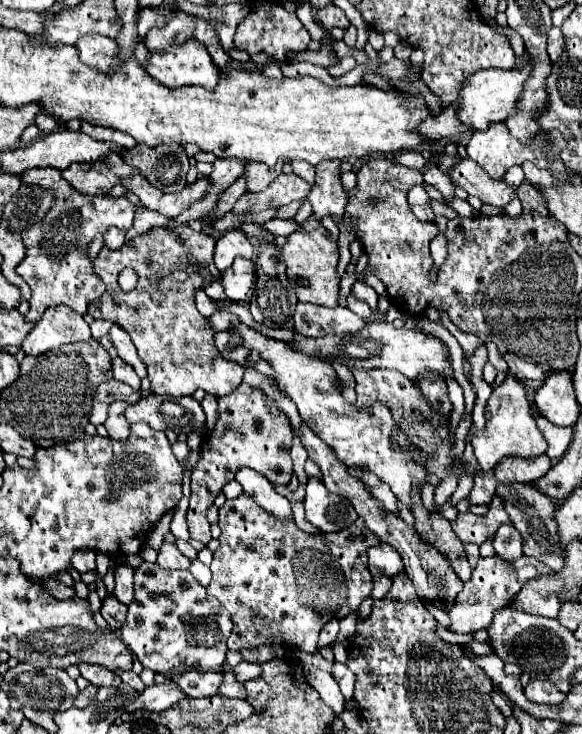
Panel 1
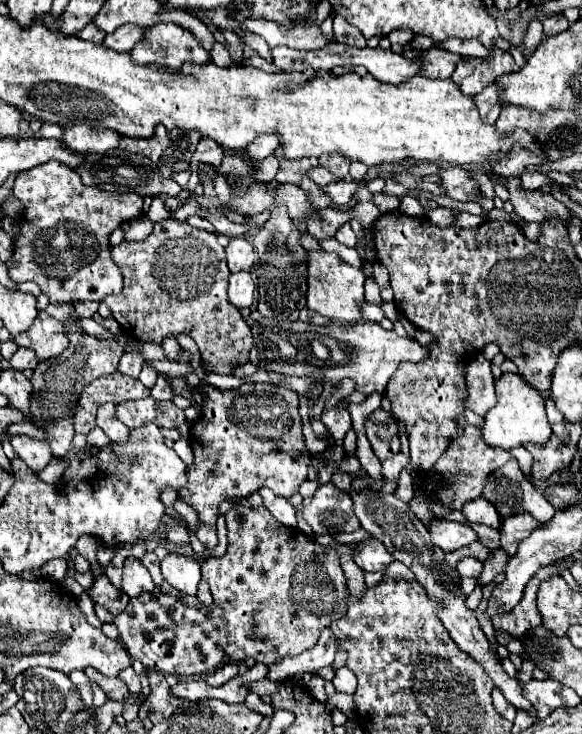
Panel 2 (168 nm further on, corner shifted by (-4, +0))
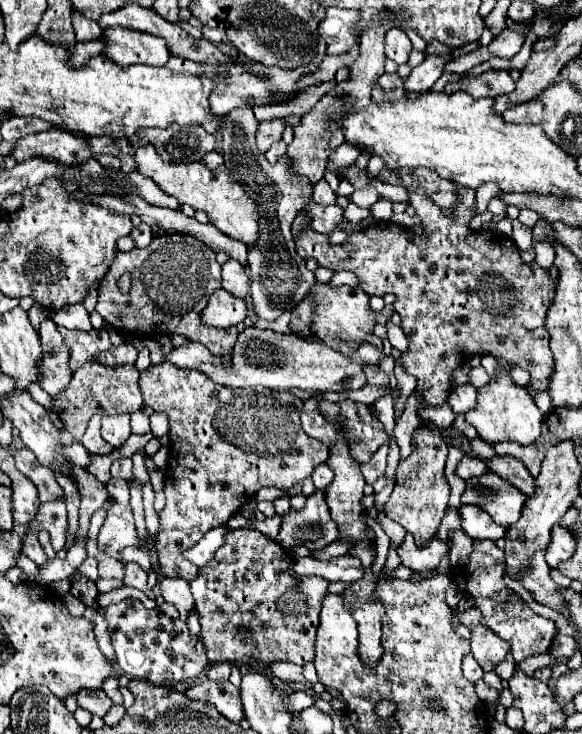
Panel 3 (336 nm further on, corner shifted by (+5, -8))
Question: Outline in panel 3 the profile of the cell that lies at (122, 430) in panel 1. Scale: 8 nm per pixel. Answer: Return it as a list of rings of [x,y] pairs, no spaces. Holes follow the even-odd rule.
[[[94,415],[88,423],[88,429],[84,433],[84,437],[80,439],[80,443],[86,447],[86,451],[94,453],[94,455],[108,455],[114,451],[112,445],[108,445],[102,435],[100,435],[100,415]]]

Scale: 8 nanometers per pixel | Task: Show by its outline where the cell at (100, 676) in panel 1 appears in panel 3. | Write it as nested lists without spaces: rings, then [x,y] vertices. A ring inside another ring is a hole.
[[[80,689],[78,691],[78,705],[82,709],[88,709],[92,715],[104,717],[110,711],[112,701],[102,689]]]

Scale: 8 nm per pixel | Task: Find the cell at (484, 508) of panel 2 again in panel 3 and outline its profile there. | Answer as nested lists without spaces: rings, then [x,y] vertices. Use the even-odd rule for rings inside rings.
[[[460,505],[460,517],[462,517],[462,529],[474,537],[474,539],[500,539],[506,533],[506,527],[496,525],[492,521],[492,517],[488,517],[488,513],[484,513],[484,509],[476,507],[476,505]]]

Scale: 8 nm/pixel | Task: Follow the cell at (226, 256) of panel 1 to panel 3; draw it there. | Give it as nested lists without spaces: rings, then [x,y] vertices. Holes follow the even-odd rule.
[[[228,259],[222,265],[222,287],[236,297],[246,297],[248,293],[248,275],[244,265],[240,265],[236,259]]]

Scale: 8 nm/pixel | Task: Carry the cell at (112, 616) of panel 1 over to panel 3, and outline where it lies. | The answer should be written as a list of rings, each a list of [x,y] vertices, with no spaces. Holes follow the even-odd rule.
[[[78,577],[78,579],[72,583],[70,593],[72,593],[76,599],[80,599],[86,607],[98,607],[98,595],[100,595],[100,591],[98,591],[98,587],[96,587],[96,583],[94,583],[92,579],[88,579],[88,577]]]

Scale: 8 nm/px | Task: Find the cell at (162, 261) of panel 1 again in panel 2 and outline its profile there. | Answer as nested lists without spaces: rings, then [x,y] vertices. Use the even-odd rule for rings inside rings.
[[[167,219],[155,223],[153,233],[145,241],[123,241],[121,245],[111,247],[111,257],[123,273],[123,291],[119,295],[105,297],[103,301],[111,309],[125,335],[141,341],[161,343],[165,337],[187,333],[197,343],[201,359],[207,363],[211,373],[231,375],[237,363],[247,361],[249,349],[253,347],[253,335],[241,313],[227,301],[229,269],[225,249],[219,245],[215,233],[195,229],[185,221]]]

